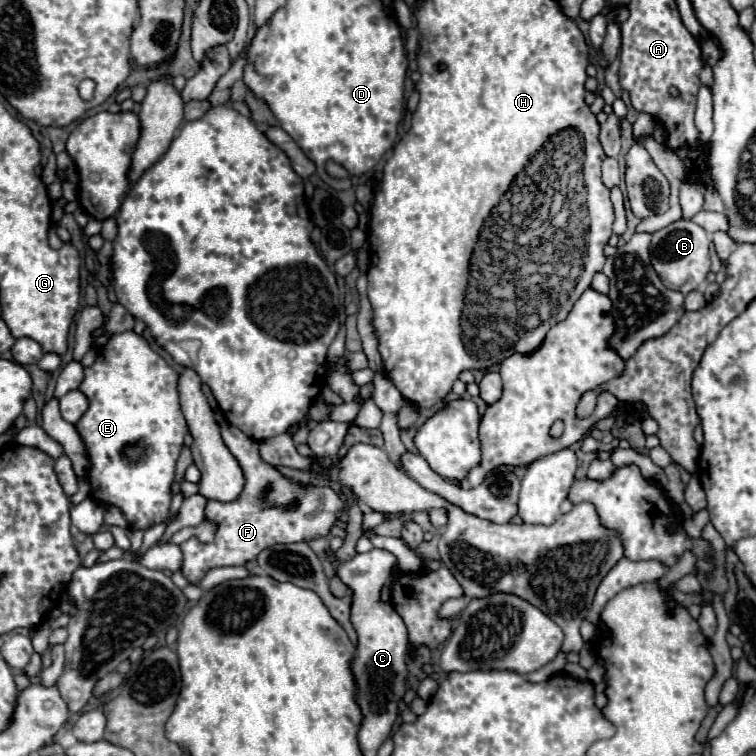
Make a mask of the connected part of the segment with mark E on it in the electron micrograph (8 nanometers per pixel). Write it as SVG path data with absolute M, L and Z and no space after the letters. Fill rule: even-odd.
M125 331L99 349L95 363L85 369L85 379L79 387L89 399L89 409L75 427L87 447L91 497L121 509L129 529L151 529L173 519L171 483L183 437L189 431L179 405L177 379L179 375L145 339ZM129 443L143 445L145 455L137 461L127 461L123 449Z

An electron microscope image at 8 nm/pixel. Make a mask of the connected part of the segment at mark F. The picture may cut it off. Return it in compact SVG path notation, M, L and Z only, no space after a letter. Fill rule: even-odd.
M223 421L219 427L221 427L225 445L229 447L229 451L235 455L235 459L241 463L241 469L245 471L245 489L233 503L217 503L217 501L207 503L205 515L209 515L209 519L217 519L219 523L219 531L211 543L203 545L203 543L197 543L197 539L193 537L181 543L181 551L183 551L181 571L193 585L197 585L211 567L245 565L247 561L253 561L265 547L271 547L277 543L309 541L313 537L327 535L345 509L345 503L333 489L297 487L281 473L277 473L273 467L269 467L259 457L257 441L249 439L241 429L233 427L227 421ZM265 483L277 483L277 487L273 487L269 495L263 495ZM269 499L273 499L277 507L269 507ZM289 499L301 499L301 503L297 505L297 511L293 509L289 511Z

